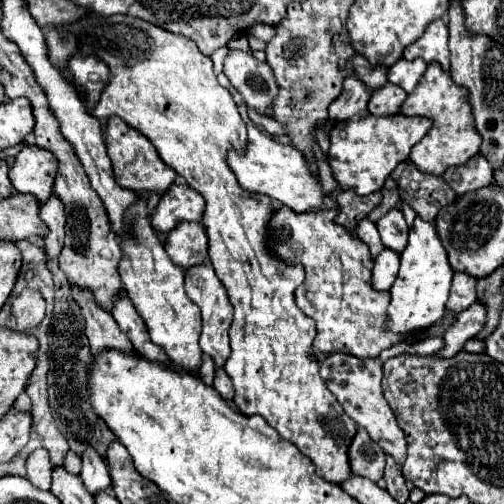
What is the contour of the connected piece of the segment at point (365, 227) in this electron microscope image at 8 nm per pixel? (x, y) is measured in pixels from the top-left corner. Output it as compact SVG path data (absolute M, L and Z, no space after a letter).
M363 218L363 220L359 222L357 230L355 230L355 236L357 236L361 242L365 242L365 244L369 246L371 258L377 258L377 254L383 250L383 242L381 242L381 238L379 238L377 226L375 226L371 220Z

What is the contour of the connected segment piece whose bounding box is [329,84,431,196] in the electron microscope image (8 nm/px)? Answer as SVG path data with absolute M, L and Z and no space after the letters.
M385 84L375 90L369 100L369 112L373 116L367 118L351 118L347 122L339 122L331 130L331 148L329 148L329 164L333 170L333 178L341 186L341 190L353 190L359 196L367 196L383 188L387 176L395 170L395 166L409 158L411 148L427 134L431 128L431 120L421 116L403 116L397 114L399 106L407 98L405 90L399 86Z

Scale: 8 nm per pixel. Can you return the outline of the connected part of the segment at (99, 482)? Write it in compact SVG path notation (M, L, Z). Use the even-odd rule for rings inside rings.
M85 450L83 454L83 470L81 470L81 480L87 486L87 490L97 496L105 490L111 488L111 478L107 470L107 462L97 456L95 450Z

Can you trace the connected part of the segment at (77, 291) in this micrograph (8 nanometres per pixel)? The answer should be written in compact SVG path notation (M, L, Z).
M69 282L69 288L71 288L73 300L77 302L77 306L81 308L81 314L85 318L85 336L89 338L91 354L99 354L107 348L131 352L133 346L131 346L129 338L119 330L111 312L105 312L97 304L91 290L83 290L71 282Z

